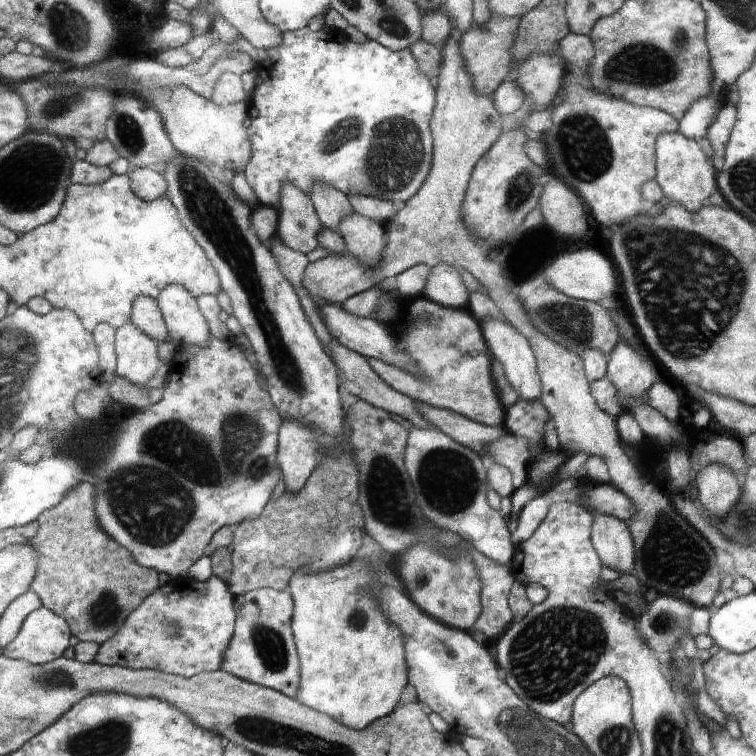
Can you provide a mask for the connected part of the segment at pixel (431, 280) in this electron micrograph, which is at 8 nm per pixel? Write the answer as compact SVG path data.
M446 262L430 267L422 296L440 306L460 310L465 309L470 300L470 294L456 267Z

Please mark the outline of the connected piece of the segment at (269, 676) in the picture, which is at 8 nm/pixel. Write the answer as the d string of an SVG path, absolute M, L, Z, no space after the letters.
M262 588L252 589L235 598L236 608L240 608L240 620L235 620L236 640L232 640L232 648L228 648L228 656L224 656L223 672L296 698L300 666L291 630L291 593Z

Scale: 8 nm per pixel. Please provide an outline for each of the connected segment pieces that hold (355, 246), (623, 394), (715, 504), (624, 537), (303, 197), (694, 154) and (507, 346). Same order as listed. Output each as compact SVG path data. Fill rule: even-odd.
M354 211L342 218L342 224L336 230L344 240L348 254L356 256L368 268L378 264L387 242L384 226Z
M620 341L615 350L610 352L606 376L614 384L618 394L616 398L623 411L630 410L626 400L642 398L640 394L662 380L654 361L654 357L643 345L641 350L636 350L628 342Z
M708 464L696 474L694 481L698 488L699 506L712 518L724 518L740 500L740 484L728 466Z
M590 510L590 514L594 518L591 541L594 542L600 562L622 574L633 574L636 550L628 523L602 512Z
M292 182L284 184L276 235L288 248L305 255L319 246L323 222L316 213L309 194Z
M679 130L663 132L655 144L655 156L658 158L658 170L654 177L670 203L682 204L688 212L698 212L702 208L702 200L717 190L716 172L696 144L696 139L684 136Z
M486 318L482 324L484 340L488 338L488 344L492 344L492 354L502 362L504 366L504 376L508 380L508 384L514 388L514 392L518 392L519 400L540 400L542 396L542 386L540 376L538 376L537 363L528 344L528 340L514 326L511 326L507 321L496 320L496 318Z

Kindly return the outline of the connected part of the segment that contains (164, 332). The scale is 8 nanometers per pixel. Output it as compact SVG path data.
M140 298L136 302L133 314L133 322L148 336L152 336L158 342L168 342L170 330L164 317L160 304L154 298Z

